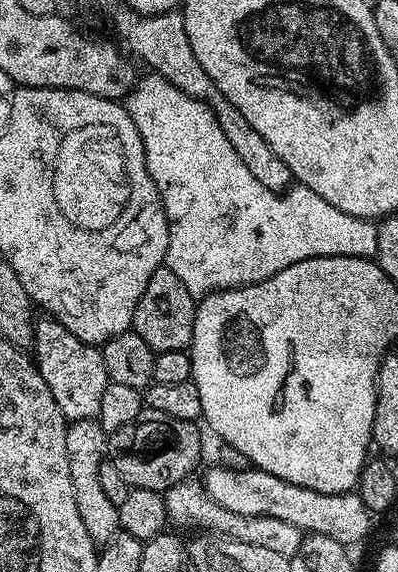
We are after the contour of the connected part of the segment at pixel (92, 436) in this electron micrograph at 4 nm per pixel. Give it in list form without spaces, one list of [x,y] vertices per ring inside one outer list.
[[[77,420],[70,423],[65,432],[65,448],[69,451],[69,477],[73,480],[73,496],[77,500],[77,512],[89,531],[89,536],[96,544],[106,544],[120,533],[118,520],[119,507],[105,496],[101,484],[101,464],[105,460],[105,447],[109,435],[101,428],[98,420]]]

